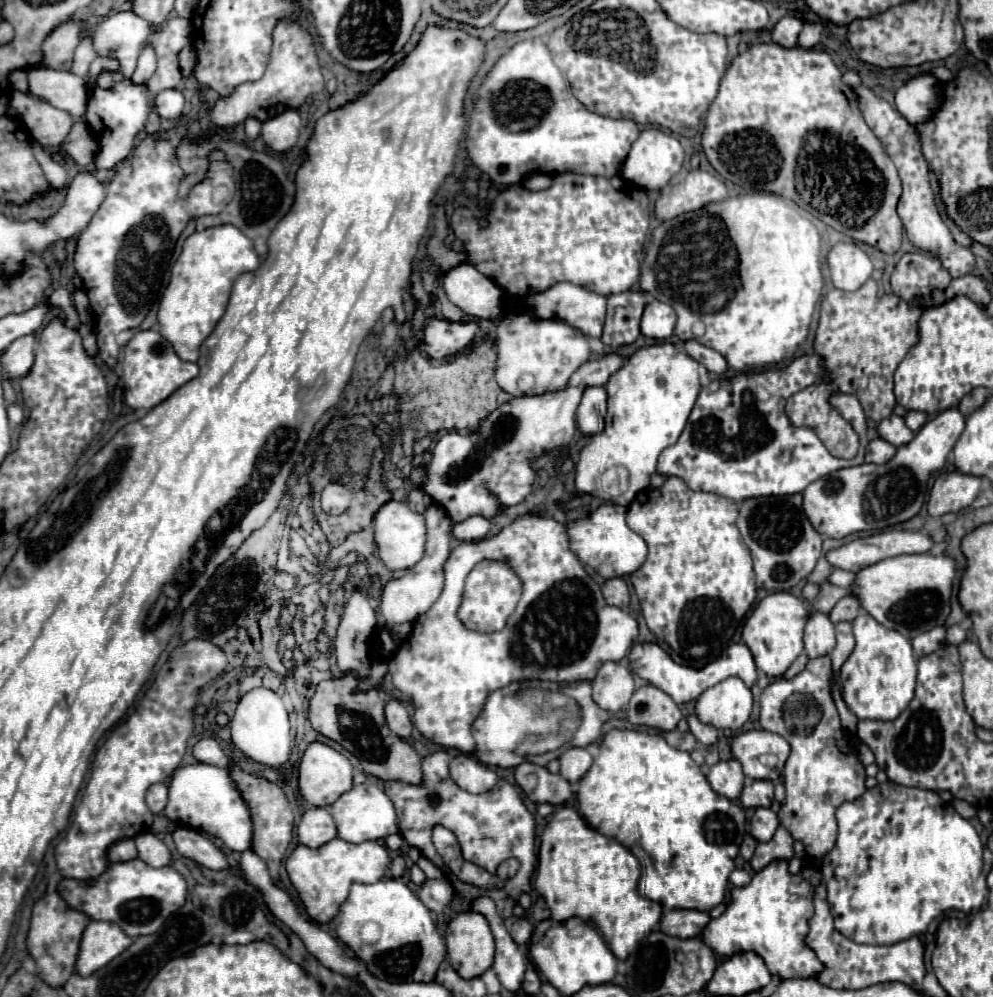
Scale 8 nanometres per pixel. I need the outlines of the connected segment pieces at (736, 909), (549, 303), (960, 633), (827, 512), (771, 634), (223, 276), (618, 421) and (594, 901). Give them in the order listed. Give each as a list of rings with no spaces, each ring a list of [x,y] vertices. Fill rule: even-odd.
[[[775,860],[757,872],[747,886],[733,888],[727,910],[703,928],[701,938],[721,956],[735,956],[743,950],[755,950],[759,956],[763,956],[773,976],[813,978],[823,966],[805,946],[805,934],[809,930],[807,918],[813,914],[811,896],[819,882],[821,872],[817,868],[801,868],[801,872],[793,876],[789,874],[785,860]]]
[[[559,282],[551,290],[545,290],[543,294],[529,294],[529,296],[523,297],[514,295],[514,304],[504,304],[505,310],[513,310],[517,299],[523,301],[525,309],[530,310],[531,314],[539,314],[539,318],[563,318],[563,320],[571,322],[571,326],[575,326],[577,330],[583,330],[583,334],[591,336],[591,338],[601,338],[601,334],[603,334],[607,298],[601,294],[589,292],[583,286]]]
[[[951,626],[951,628],[947,628],[947,644],[955,644],[955,646],[959,646],[961,642],[965,640],[965,630],[961,628],[961,626]]]
[[[945,410],[941,414],[937,414],[933,420],[929,420],[909,444],[903,444],[901,448],[897,448],[897,454],[887,462],[887,464],[859,464],[853,468],[843,468],[837,472],[831,472],[819,480],[815,480],[811,486],[805,488],[803,492],[803,510],[809,518],[809,522],[813,524],[813,528],[827,538],[845,538],[853,532],[861,532],[861,530],[885,530],[889,526],[895,526],[899,522],[905,522],[909,518],[913,518],[925,498],[927,498],[927,482],[925,480],[931,472],[939,470],[945,466],[947,454],[953,450],[955,442],[959,440],[961,432],[965,428],[965,416],[957,410]]]
[[[773,592],[765,596],[743,626],[743,642],[749,646],[755,664],[767,676],[779,678],[803,652],[803,628],[815,608],[793,592]]]
[[[215,226],[203,232],[193,232],[171,268],[169,286],[159,304],[159,332],[171,342],[175,354],[187,362],[197,362],[199,346],[211,334],[225,312],[229,292],[237,276],[259,268],[259,256],[253,242],[235,226]]]
[[[657,344],[637,350],[623,370],[611,374],[607,382],[607,416],[605,430],[589,436],[589,442],[579,454],[575,466],[575,486],[579,492],[611,500],[621,506],[629,506],[633,498],[649,484],[649,476],[655,472],[659,454],[673,446],[685,428],[691,408],[699,396],[699,364],[673,344]],[[611,466],[627,468],[627,486],[619,496],[611,496],[603,490],[603,474]]]
[[[559,806],[547,822],[535,874],[535,890],[545,898],[551,918],[563,922],[571,916],[583,918],[595,926],[611,952],[625,960],[635,950],[639,938],[645,938],[661,918],[661,906],[639,896],[639,860],[615,838],[591,830],[581,814],[571,806]]]

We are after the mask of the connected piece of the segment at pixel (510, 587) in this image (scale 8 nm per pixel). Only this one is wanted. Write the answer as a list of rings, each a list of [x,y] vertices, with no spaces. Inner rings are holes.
[[[483,560],[467,576],[463,604],[459,608],[459,618],[471,630],[479,630],[479,632],[501,630],[505,626],[507,618],[513,614],[513,610],[521,598],[521,592],[523,592],[521,578],[515,574],[515,570],[509,566],[509,562]]]

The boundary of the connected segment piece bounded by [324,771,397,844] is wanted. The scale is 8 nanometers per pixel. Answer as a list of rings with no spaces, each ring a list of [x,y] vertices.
[[[353,771],[353,788],[349,792],[341,794],[335,804],[324,806],[328,812],[331,812],[331,816],[335,818],[339,838],[343,838],[347,842],[353,842],[353,844],[359,844],[359,842],[367,842],[367,840],[381,840],[381,838],[385,838],[389,834],[395,834],[397,832],[395,806],[389,800],[389,796],[383,792],[381,781],[379,784],[378,780],[377,785],[376,779],[374,779],[374,782],[373,779],[368,780],[369,784],[358,783],[354,779],[354,775]]]

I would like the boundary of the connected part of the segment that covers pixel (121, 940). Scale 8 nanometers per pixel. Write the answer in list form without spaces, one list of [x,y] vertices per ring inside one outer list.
[[[95,920],[83,932],[83,946],[79,950],[77,972],[81,976],[91,976],[113,958],[117,958],[127,946],[131,946],[133,938],[127,936],[115,922]]]

